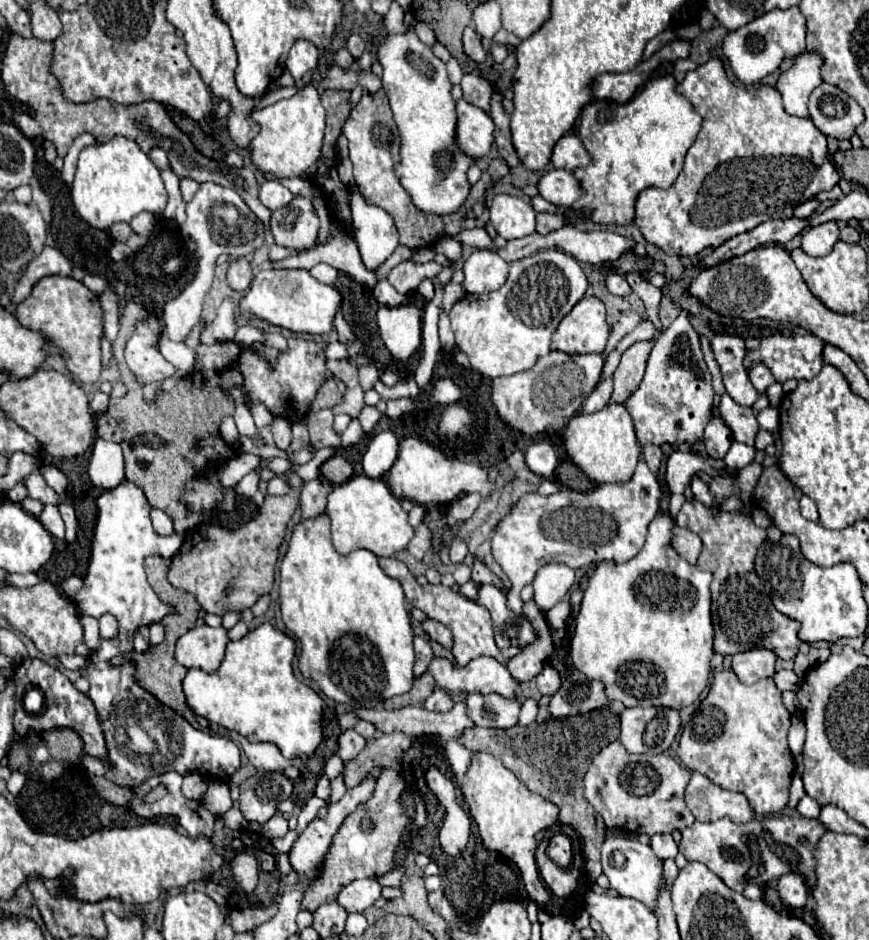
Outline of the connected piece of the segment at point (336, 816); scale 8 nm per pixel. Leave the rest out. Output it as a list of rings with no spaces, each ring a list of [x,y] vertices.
[[[365,778],[359,786],[347,790],[345,796],[343,796],[337,804],[331,804],[331,806],[329,806],[329,812],[327,812],[325,818],[315,818],[315,820],[305,828],[305,832],[297,838],[297,842],[293,844],[293,848],[291,848],[291,852],[289,852],[289,860],[291,860],[292,868],[295,868],[295,870],[301,872],[301,874],[305,874],[309,880],[317,878],[319,864],[321,864],[321,860],[323,860],[325,850],[329,849],[329,844],[331,844],[331,840],[333,840],[333,834],[339,830],[341,822],[343,822],[343,820],[345,820],[345,818],[347,818],[347,816],[349,816],[359,804],[367,802],[367,800],[373,796],[375,782],[377,782],[375,778]]]

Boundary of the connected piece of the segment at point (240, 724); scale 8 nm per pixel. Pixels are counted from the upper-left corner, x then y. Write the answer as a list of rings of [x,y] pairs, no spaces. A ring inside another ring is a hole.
[[[269,622],[253,628],[241,640],[227,644],[227,654],[215,674],[207,674],[191,668],[183,680],[183,692],[187,698],[187,706],[199,716],[207,718],[213,724],[225,726],[229,730],[239,732],[249,742],[271,742],[275,744],[285,758],[311,756],[323,740],[323,700],[321,696],[307,684],[299,682],[293,674],[293,658],[295,658],[295,640],[287,634],[275,630]]]

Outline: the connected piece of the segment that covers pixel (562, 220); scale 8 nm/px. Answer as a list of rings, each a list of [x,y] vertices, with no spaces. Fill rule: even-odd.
[[[537,214],[537,232],[549,234],[551,230],[557,230],[567,224],[567,218],[561,214]]]

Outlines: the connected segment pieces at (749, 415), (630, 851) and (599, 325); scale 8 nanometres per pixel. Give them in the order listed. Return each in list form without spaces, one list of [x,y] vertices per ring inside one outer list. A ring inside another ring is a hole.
[[[717,376],[713,378],[713,388],[721,396],[719,416],[733,430],[733,438],[737,442],[747,444],[747,446],[753,446],[755,444],[755,434],[759,432],[759,422],[757,422],[753,410],[733,402],[733,398],[729,394],[725,394],[725,386],[723,386],[721,378],[717,378]]]
[[[607,828],[607,834],[603,838],[601,844],[601,866],[603,866],[603,874],[607,874],[611,886],[627,898],[635,898],[639,902],[643,902],[647,908],[655,910],[655,902],[657,902],[657,894],[659,894],[659,882],[663,882],[663,862],[657,860],[657,856],[653,854],[651,846],[641,844],[633,838],[623,836],[619,830]],[[619,850],[625,856],[625,864],[623,866],[613,866],[611,864],[611,854]]]
[[[585,296],[557,326],[551,350],[561,350],[565,354],[601,354],[607,338],[609,326],[605,322],[603,302],[595,296]]]

